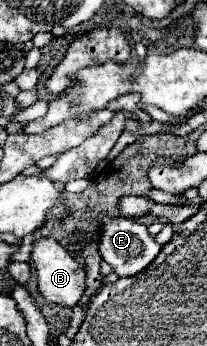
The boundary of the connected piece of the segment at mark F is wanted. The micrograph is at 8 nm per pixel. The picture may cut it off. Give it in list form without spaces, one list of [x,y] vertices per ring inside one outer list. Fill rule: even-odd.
[[[98,216],[100,222],[100,254],[102,258],[114,268],[114,272],[118,276],[134,276],[138,272],[142,272],[160,252],[160,244],[156,244],[156,240],[148,234],[146,226],[134,222],[134,220],[126,220],[126,218],[110,218],[110,216]]]

